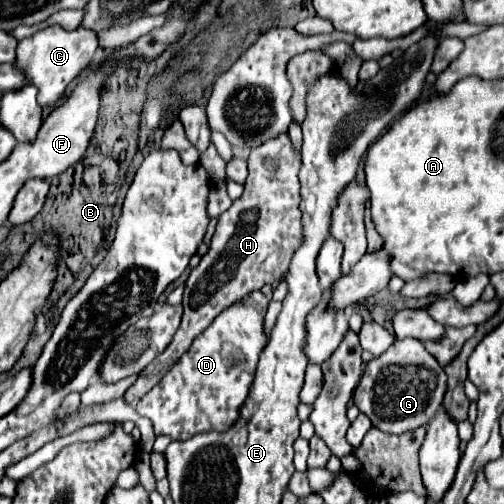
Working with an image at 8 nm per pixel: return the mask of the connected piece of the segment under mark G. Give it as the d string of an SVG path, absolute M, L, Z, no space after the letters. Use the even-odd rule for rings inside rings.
M414 338L396 340L382 356L370 360L354 390L354 404L370 418L374 428L400 434L424 426L440 408L446 392L446 374L436 358Z

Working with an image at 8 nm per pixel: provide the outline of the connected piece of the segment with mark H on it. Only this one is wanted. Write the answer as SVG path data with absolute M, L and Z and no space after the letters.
M280 134L250 152L248 170L250 174L244 184L244 194L220 216L208 254L202 256L200 264L190 270L184 288L184 316L180 328L168 348L158 354L156 360L150 362L144 372L138 374L138 380L126 390L124 400L128 404L138 402L150 388L154 388L172 364L188 352L192 340L206 330L222 310L240 302L250 292L260 290L264 284L284 278L290 256L302 242L302 222L298 210L300 156L292 150L288 136Z

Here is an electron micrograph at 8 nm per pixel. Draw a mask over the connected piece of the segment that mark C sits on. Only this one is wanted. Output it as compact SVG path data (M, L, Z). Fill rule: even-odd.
M54 24L18 42L16 64L26 70L28 82L38 88L38 102L42 106L52 106L64 96L68 84L74 82L76 76L88 68L96 50L98 50L98 36L94 30L82 26L76 30L66 30L60 24Z

